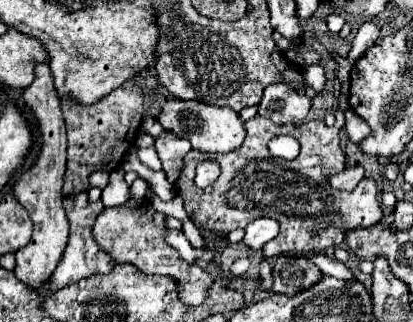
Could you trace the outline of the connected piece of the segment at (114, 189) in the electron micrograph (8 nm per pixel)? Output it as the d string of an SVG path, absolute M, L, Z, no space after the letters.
M118 167L116 171L110 173L110 183L102 191L102 203L104 207L114 207L120 203L126 203L130 199L130 187L124 181L124 169Z

